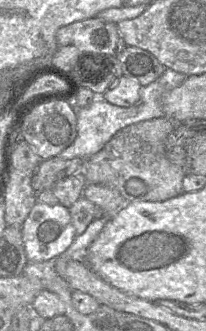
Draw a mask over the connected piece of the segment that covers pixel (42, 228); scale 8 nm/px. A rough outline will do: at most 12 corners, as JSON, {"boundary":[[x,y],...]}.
{"boundary":[[37,202],[21,230],[30,262],[55,260],[76,237],[69,209]]}

